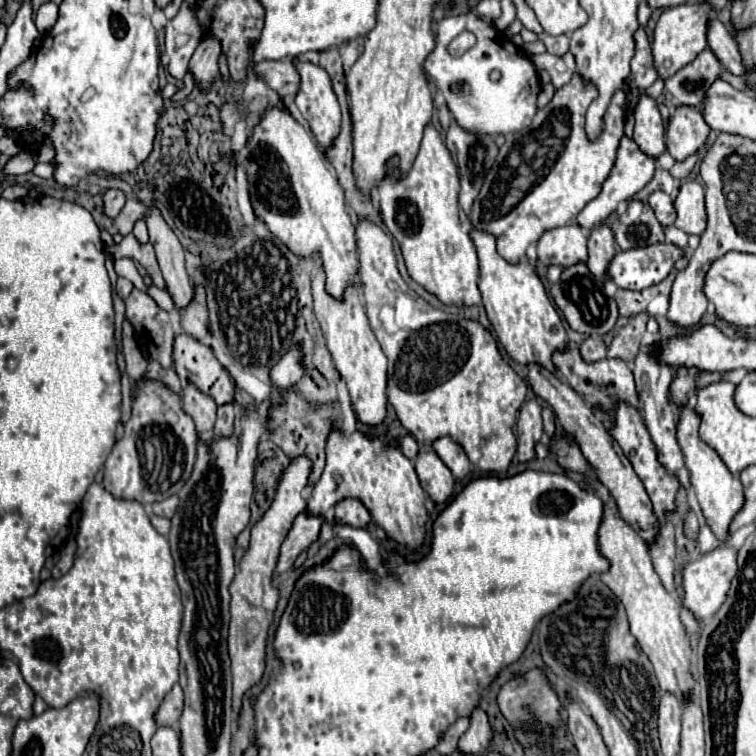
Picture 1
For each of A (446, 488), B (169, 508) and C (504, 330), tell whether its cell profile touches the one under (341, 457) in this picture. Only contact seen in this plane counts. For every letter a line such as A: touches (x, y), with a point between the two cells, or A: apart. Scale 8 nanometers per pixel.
A: touches (418, 478)
B: apart
C: apart

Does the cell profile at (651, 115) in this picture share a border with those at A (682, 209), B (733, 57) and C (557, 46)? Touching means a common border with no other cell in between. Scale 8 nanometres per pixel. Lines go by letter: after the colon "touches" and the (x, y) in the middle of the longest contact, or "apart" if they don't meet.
A: apart
B: apart
C: apart

